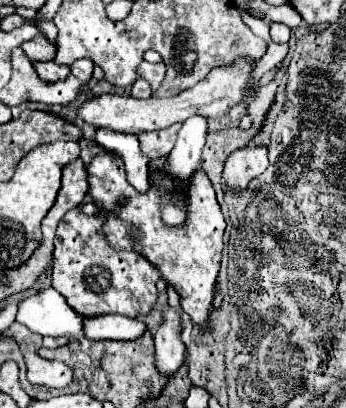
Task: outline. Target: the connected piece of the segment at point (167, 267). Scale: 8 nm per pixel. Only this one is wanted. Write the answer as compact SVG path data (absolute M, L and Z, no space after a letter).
M100 150L90 166L86 168L88 170L88 194L92 196L94 204L98 206L100 214L104 214L104 236L108 240L108 244L114 248L114 250L126 250L126 252L136 252L144 258L148 258L148 262L152 262L162 278L178 292L180 296L180 304L184 308L186 314L190 314L190 318L200 324L204 330L208 330L206 326L206 320L208 320L208 314L212 310L212 298L214 298L214 286L216 286L216 278L218 278L218 272L220 272L220 260L222 260L222 250L224 250L224 230L226 230L226 220L222 216L222 210L220 210L220 204L216 200L216 192L212 188L212 182L210 178L206 176L204 170L196 170L188 182L188 188L184 190L184 200L188 204L188 210L186 210L186 220L184 224L178 226L166 226L160 218L160 198L162 198L162 192L156 184L156 172L162 172L158 170L160 166L166 164L166 158L168 156L160 156L160 158L154 158L150 160L148 168L150 168L150 188L146 194L140 194L126 178L126 168L124 168L124 160L112 152L112 150Z

